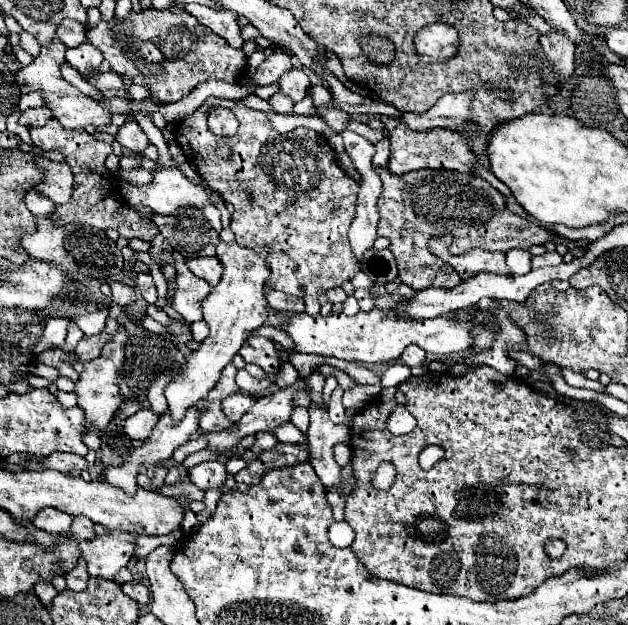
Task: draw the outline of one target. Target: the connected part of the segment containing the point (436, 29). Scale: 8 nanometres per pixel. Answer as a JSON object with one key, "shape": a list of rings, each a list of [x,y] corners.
{"shape":[[[434,23],[422,28],[414,37],[418,57],[426,63],[446,61],[458,49],[458,33],[451,25]]]}

